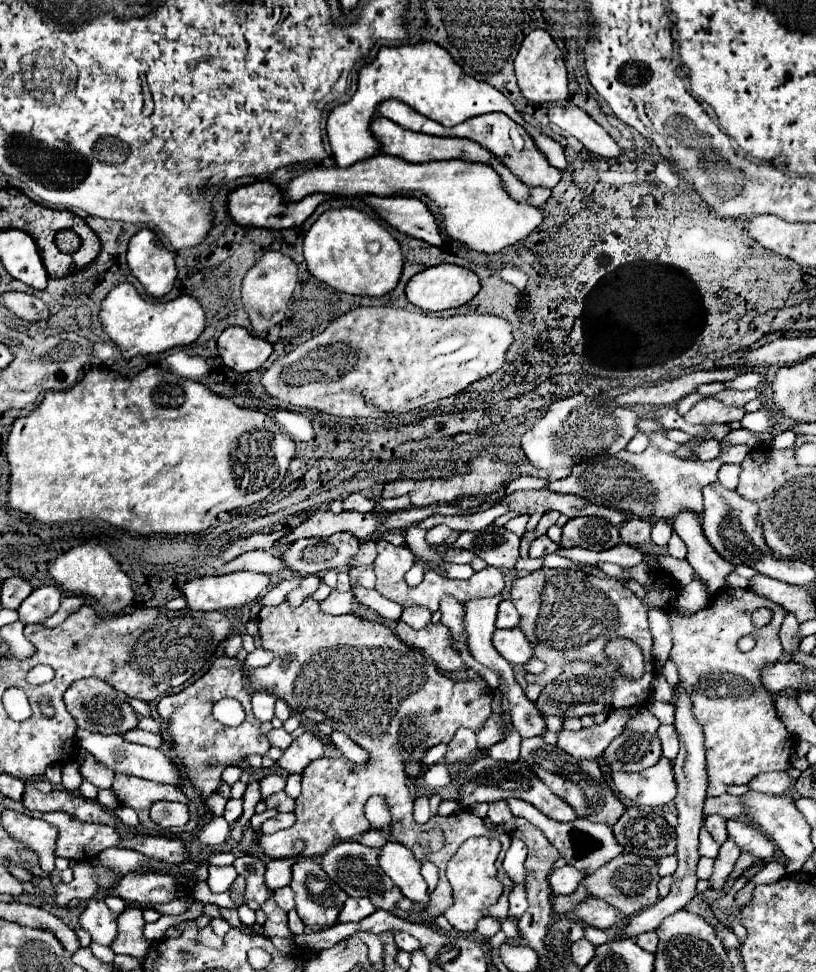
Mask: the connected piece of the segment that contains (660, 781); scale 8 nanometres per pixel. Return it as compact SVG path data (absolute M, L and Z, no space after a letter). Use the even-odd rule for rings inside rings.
M660 758L658 764L638 774L612 772L614 788L636 806L664 806L676 796L672 764L670 758Z

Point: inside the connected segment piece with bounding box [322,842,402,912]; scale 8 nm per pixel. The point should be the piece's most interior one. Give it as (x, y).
(355, 867)

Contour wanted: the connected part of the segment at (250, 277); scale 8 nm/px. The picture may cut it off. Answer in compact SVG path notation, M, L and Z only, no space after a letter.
M266 252L246 272L244 282L242 282L242 304L244 304L244 310L250 316L252 328L256 332L264 332L270 326L280 324L284 320L284 316L280 316L280 314L286 312L286 306L288 306L288 302L292 298L292 292L294 292L296 284L298 284L296 262L292 258L288 258L286 254L282 254L282 252Z

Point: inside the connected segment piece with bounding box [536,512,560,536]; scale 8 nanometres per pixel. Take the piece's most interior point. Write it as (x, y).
(548, 519)

